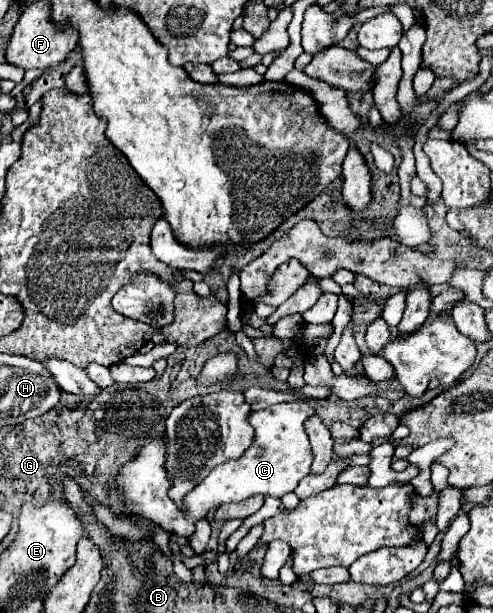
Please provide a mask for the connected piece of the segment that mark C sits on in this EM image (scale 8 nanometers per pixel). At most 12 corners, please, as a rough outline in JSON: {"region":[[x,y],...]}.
{"region":[[281,402],[249,412],[253,444],[179,508],[161,434],[121,464],[125,512],[191,538],[219,504],[281,498],[311,472],[303,422]]}

